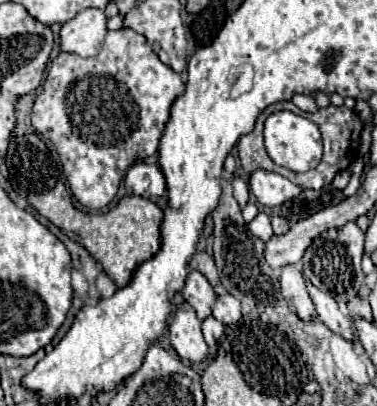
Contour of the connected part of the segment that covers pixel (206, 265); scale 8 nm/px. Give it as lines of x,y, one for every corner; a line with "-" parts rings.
196,253
190,259
190,267
196,269
196,271
200,271
210,281
210,285
218,285
220,283
218,271
216,271
216,265
214,265
214,259
208,253

